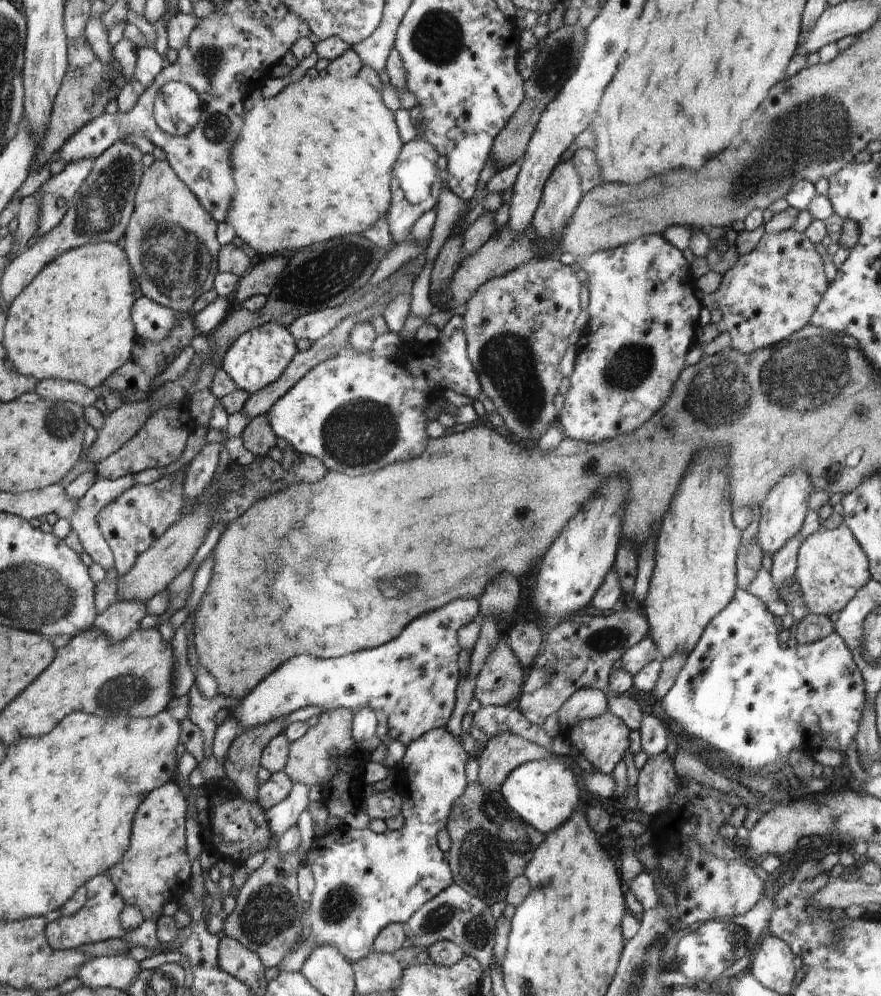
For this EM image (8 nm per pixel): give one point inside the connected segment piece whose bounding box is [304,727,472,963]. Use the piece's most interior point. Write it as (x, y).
(363, 880)

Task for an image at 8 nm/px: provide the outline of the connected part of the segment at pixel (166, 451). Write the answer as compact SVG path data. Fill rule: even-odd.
M190 395L178 403L168 404L156 409L147 419L145 425L138 429L138 432L125 442L115 453L107 456L98 466L96 473L99 478L116 480L124 475L136 474L146 469L163 469L168 464L178 464L182 458L187 443L187 438L196 430L196 420L190 416L188 408L185 410L180 406L188 406Z

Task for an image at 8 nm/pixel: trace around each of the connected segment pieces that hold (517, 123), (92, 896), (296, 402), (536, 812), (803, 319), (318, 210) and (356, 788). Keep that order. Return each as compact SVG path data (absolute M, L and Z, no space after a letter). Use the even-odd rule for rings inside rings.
M577 23L564 26L560 30L548 34L541 42L533 74L526 81L525 100L493 144L490 157L496 172L510 168L512 164L521 164L525 152L528 150L528 144L537 130L541 115L548 109L549 104L561 94L562 88L569 82L570 75L577 70L587 38L587 28L582 28L582 24Z
M107 874L93 876L84 885L87 888L87 901L83 907L72 916L62 915L59 920L47 923L44 929L48 944L54 950L77 949L82 945L110 939L130 941L136 946L142 945L144 948L154 948L158 943L162 943L158 940L156 921L147 920L140 924L136 930L126 930L122 926L120 913L125 904L124 898Z
M454 315L448 321L447 325L439 331L439 337L434 344L420 343L414 339L413 342L402 344L402 351L397 355L391 357L379 356L374 353L373 350L367 353L358 354L338 354L336 356L328 357L318 365L311 368L274 406L271 410L265 413L269 419L269 423L273 427L273 431L278 438L284 438L294 451L302 455L310 455L323 462L323 465L328 471L334 471L347 474L348 476L358 476L358 474L368 474L368 472L376 472L392 462L400 462L400 460L412 460L416 456L420 456L428 447L430 437L427 433L427 424L430 421L430 405L432 405L436 398L444 392L446 389L451 389L454 392L464 394L474 398L481 392L480 380L476 373L476 368L469 356L469 340L465 332L465 320L463 316ZM409 357L421 357L422 358L422 372L414 372L414 368L410 368L410 364L407 364L407 358Z
M556 756L521 764L511 772L498 790L503 794L512 812L515 812L524 822L542 834L553 833L574 815L574 808L580 798L578 782L568 765L569 762L562 761Z
M792 227L774 234L764 233L756 248L748 254L739 255L737 266L723 274L720 288L705 295L702 304L716 306L723 311L721 326L730 334L731 346L741 354L774 346L809 324L810 317L829 285L823 260L820 248L804 233L797 232Z
M304 75L285 86L276 96L258 100L252 106L250 112L246 112L246 132L242 132L242 140L238 140L238 148L234 148L234 172L238 172L238 204L234 204L234 212L230 212L230 220L225 220L234 229L235 236L252 246L256 254L262 256L290 255L308 249L314 242L324 242L330 238L338 238L344 234L363 234L383 214L390 211L392 206L392 166L398 160L402 140L398 136L398 128L394 122L392 110L388 110L382 102L382 96L368 82L360 77L350 77L342 80L332 75L314 78Z
M335 708L319 714L318 723L298 739L290 743L289 758L284 768L293 783L304 783L309 787L320 785L325 791L324 803L328 812L345 816L357 812L364 806L365 767L362 753L357 750L352 733L353 713L345 708Z

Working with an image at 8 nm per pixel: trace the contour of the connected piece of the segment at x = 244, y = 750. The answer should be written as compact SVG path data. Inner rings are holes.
M286 716L272 719L269 723L243 729L230 745L223 760L226 779L238 788L238 794L249 801L257 802L257 772L261 767L260 757L265 746L287 727Z

